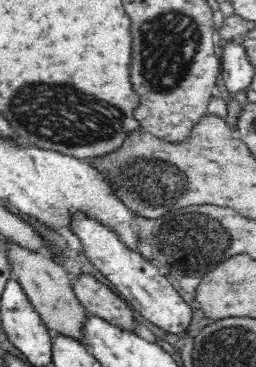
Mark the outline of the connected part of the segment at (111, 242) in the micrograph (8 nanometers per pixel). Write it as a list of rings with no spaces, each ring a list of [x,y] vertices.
[[[81,212],[70,216],[72,233],[78,237],[84,254],[100,273],[106,276],[121,294],[129,307],[138,311],[145,320],[172,334],[185,334],[187,328],[195,320],[190,306],[184,302],[180,293],[172,287],[172,282],[166,275],[158,272],[158,267],[152,265],[138,250],[130,250],[120,242],[116,233],[112,233],[108,226],[100,224],[93,218],[88,218]]]

